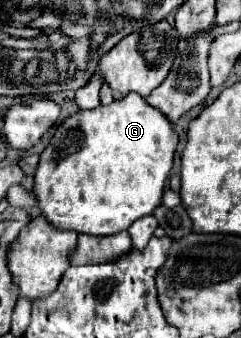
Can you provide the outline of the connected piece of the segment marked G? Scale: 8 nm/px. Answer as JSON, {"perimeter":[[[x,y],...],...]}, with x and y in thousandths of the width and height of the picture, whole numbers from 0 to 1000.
{"perimeter":[[[564,272],[506,296],[473,296],[448,314],[332,325],[241,373],[207,426],[166,456],[133,550],[158,615],[241,680],[307,680],[373,698],[456,698],[531,680],[573,639],[614,639],[664,609],[680,538],[714,503],[730,426],[739,402],[722,396],[705,355],[689,355],[647,320],[622,320]]]}

